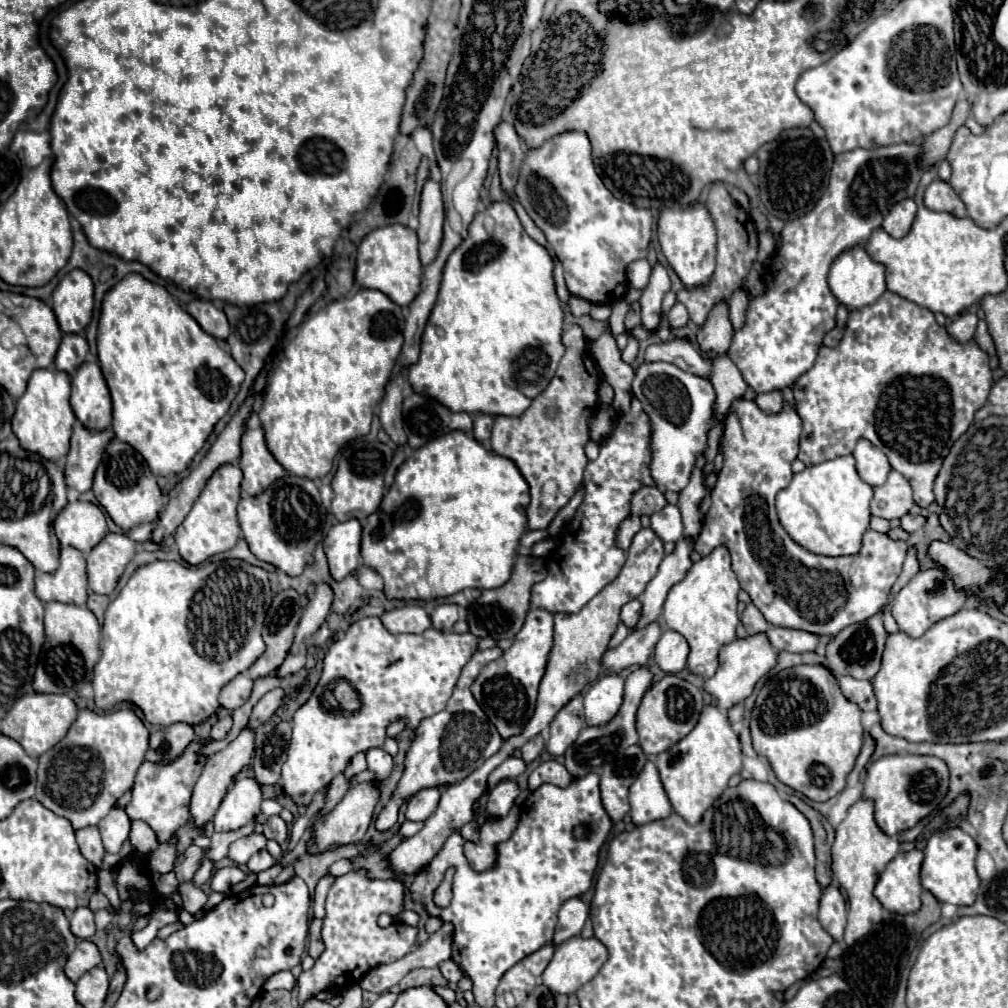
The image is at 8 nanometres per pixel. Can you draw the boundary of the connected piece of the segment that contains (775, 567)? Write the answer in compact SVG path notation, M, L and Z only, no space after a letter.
M737 398L731 402L727 414L723 416L723 436L719 440L719 452L723 454L723 470L717 476L717 484L711 490L711 508L705 514L703 530L695 542L695 550L701 556L709 556L717 546L725 546L733 560L733 572L739 578L741 588L751 596L751 602L759 608L765 620L773 626L799 628L819 636L835 636L841 628L863 622L877 614L889 602L889 590L907 556L907 544L895 542L887 534L867 530L863 536L863 548L855 556L819 556L803 546L799 546L781 526L775 510L775 496L779 490L787 488L793 472L791 464L797 458L801 416L789 402L783 404L781 412L765 414L755 400Z

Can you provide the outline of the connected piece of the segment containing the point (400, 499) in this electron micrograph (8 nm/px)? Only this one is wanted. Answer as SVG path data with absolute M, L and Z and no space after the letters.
M449 432L437 440L431 440L429 444L417 448L397 470L395 474L395 482L389 488L389 492L383 496L381 506L377 510L377 524L379 530L375 530L375 514L367 518L367 524L363 526L363 538L361 538L361 556L363 556L363 564L371 570L375 570L381 578L383 578L383 592L387 598L395 598L395 600L437 600L437 598L445 598L445 596L453 596L465 588L499 588L501 584L505 584L505 580L509 580L511 576L511 568L515 564L515 556L517 556L517 548L519 548L519 540L527 530L527 516L525 516L525 508L529 506L529 486L525 482L525 478L521 476L521 472L517 470L517 466L503 458L493 454L491 450L487 450L483 444L479 444L473 436L467 436L465 432Z

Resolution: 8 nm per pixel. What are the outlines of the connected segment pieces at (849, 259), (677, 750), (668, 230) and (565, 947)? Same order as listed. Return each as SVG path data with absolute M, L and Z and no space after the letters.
M855 246L851 250L841 252L833 260L831 270L829 270L829 286L831 286L833 296L841 304L845 304L849 310L863 308L867 304L873 304L887 290L887 284L885 284L885 266L881 262L875 262L865 246Z
M707 704L699 716L699 724L675 746L657 754L655 766L673 810L689 824L697 824L703 812L725 792L729 778L741 770L741 760L741 742L733 732L727 714L715 704Z
M695 202L687 208L665 208L659 216L659 244L661 250L677 272L681 282L693 290L703 288L711 282L715 272L715 254L717 254L717 230L711 218L711 212L705 204Z
M573 936L555 948L543 972L543 984L553 992L575 994L585 982L597 976L607 962L607 948L597 938Z

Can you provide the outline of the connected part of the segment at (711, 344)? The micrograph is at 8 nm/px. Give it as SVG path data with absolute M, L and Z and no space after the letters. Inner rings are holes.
M717 304L697 334L697 344L699 344L701 356L705 360L713 360L719 354L725 354L729 350L733 332L735 330L729 322L727 304Z

